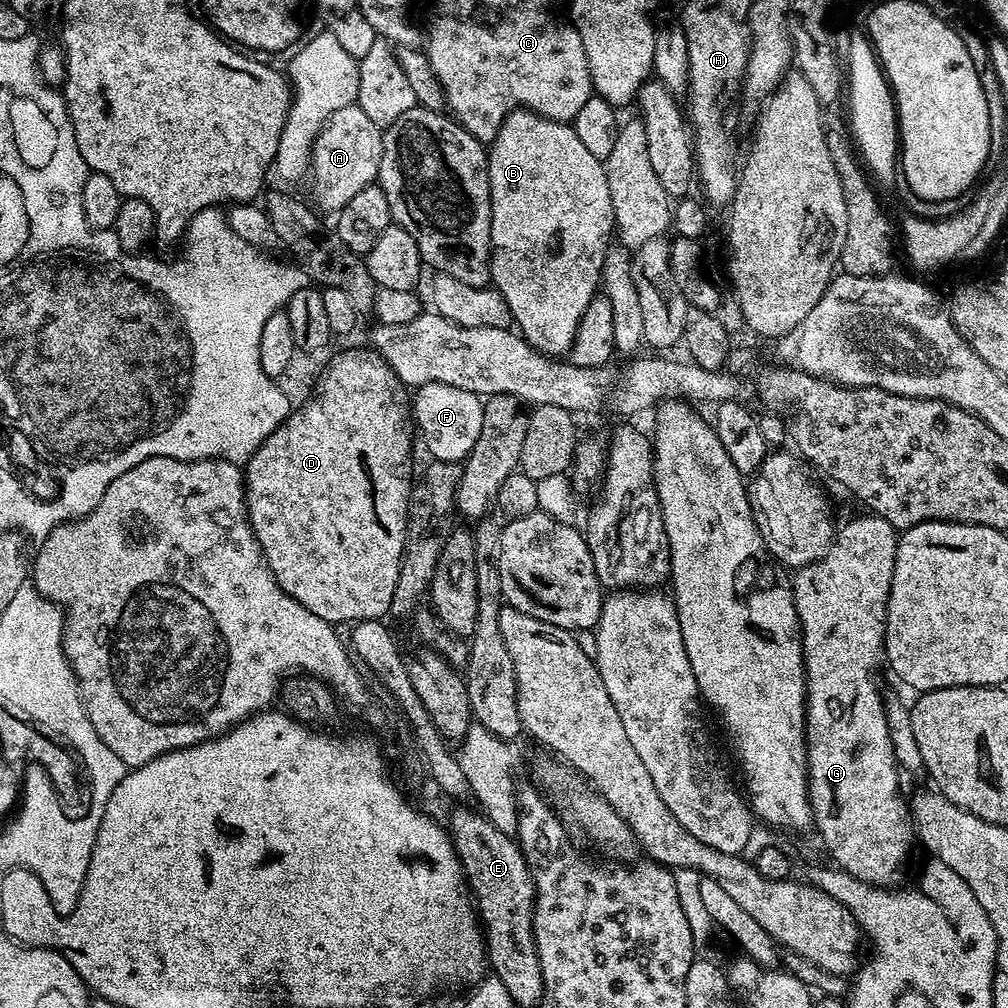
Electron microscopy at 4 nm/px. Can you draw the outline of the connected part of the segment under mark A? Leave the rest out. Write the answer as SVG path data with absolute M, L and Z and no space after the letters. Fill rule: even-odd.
M357 103L335 112L325 122L324 129L318 134L312 147L310 181L312 180L312 192L316 195L317 202L326 211L336 214L346 206L346 202L350 202L350 198L355 198L361 190L366 190L366 186L377 183L383 145L382 129L366 116Z

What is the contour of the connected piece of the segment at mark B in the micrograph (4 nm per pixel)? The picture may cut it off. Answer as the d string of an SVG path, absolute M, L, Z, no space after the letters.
M517 110L508 113L504 117L502 126L498 130L495 140L491 141L488 153L488 177L490 178L490 206L492 217L490 218L490 238L492 239L492 278L491 283L505 299L512 315L515 327L530 346L534 347L543 356L560 358L571 353L572 343L576 337L578 326L590 306L590 302L598 294L602 279L602 262L606 258L608 245L613 243L616 231L616 219L614 218L614 206L610 202L610 186L606 186L606 174L601 160L586 150L573 125L563 120L551 120L540 116L537 112Z

